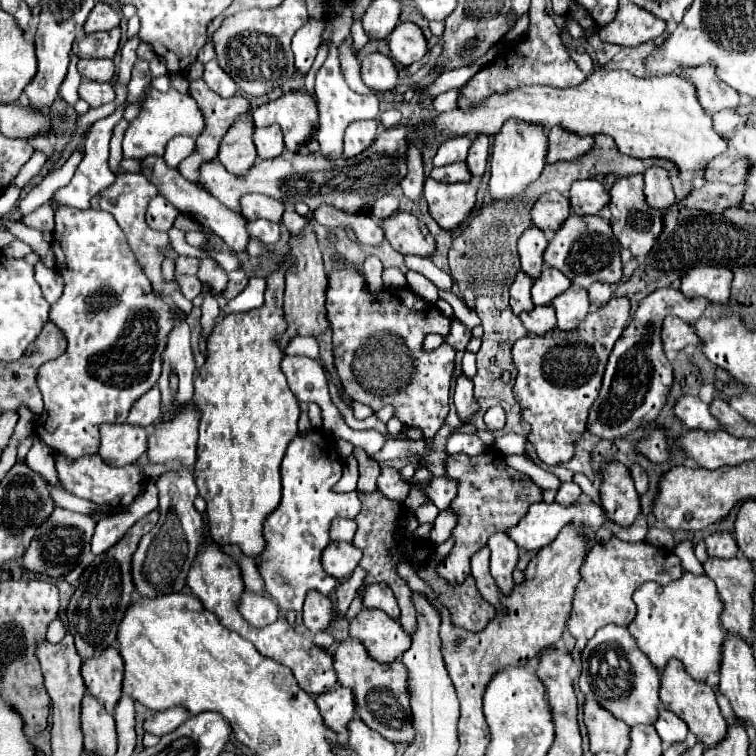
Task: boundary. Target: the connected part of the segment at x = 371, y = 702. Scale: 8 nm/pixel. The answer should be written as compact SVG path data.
M352 637L338 643L332 657L334 657L334 671L338 677L338 683L344 687L350 687L354 693L358 717L372 731L380 733L388 741L410 743L414 739L414 729L412 729L412 711L408 705L404 665L400 661L376 663L376 659L372 659L364 651L364 645Z

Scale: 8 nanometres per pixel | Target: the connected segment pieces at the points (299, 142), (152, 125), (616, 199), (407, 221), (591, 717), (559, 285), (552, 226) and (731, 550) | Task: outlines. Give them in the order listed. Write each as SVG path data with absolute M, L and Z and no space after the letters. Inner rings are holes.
M290 89L276 101L268 101L252 111L256 127L280 125L284 143L292 153L298 153L312 139L318 127L316 95L306 89Z
M152 89L152 93L148 95L148 99L144 101L140 109L140 115L128 125L124 133L124 141L122 141L124 157L130 157L130 159L144 159L148 155L162 157L166 143L174 135L182 133L182 135L198 137L202 131L204 131L204 117L196 101L190 95L180 95L176 89L170 89L168 93L160 93Z
M642 175L620 177L620 179L616 179L614 187L610 189L610 203L608 203L608 207L612 211L610 225L614 231L614 237L620 241L622 247L630 249L630 253L636 259L642 259L650 253L650 249L654 247L654 243L662 231L662 213L656 211L654 207L648 207L648 201L644 199L642 187L644 187Z
M392 213L390 219L380 221L380 227L388 243L402 255L426 257L434 253L434 239L430 237L426 225L412 213Z
M594 699L584 701L584 725L590 739L590 751L612 751L624 755L628 749L630 727L620 719L614 719L610 711L600 707Z
M544 267L542 275L532 285L534 305L548 305L556 295L564 293L570 287L570 279L552 267Z
M558 191L544 193L532 207L532 223L544 233L554 233L570 215L570 201Z
M712 533L704 539L706 543L706 549L708 549L708 555L712 557L722 557L722 559L730 559L738 553L738 545L734 541L734 535L732 533Z

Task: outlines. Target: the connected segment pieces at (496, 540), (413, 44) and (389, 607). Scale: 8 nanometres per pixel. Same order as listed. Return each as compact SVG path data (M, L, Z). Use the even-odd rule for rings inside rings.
M496 533L488 539L488 547L492 551L490 555L490 573L502 593L510 593L514 587L512 571L518 563L518 547L512 543L512 539L506 533Z
M414 23L396 25L396 29L388 37L388 45L392 57L402 65L412 65L414 61L420 61L428 51L422 29Z
M384 583L368 585L362 603L364 603L364 607L384 611L384 613L386 613L388 617L392 617L392 619L398 619L398 615L400 615L400 609L398 609L398 605L396 605L394 593L392 593L392 589L388 589L388 585L384 585Z

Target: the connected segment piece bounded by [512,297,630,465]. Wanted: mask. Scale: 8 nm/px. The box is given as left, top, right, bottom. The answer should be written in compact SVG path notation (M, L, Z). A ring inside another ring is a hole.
M616 297L610 299L604 307L600 307L596 313L590 313L572 331L552 329L548 331L548 335L526 335L518 339L518 343L512 347L512 359L518 369L514 381L514 399L520 405L522 421L530 425L528 441L536 447L536 453L544 463L558 465L574 455L574 441L586 429L586 417L592 403L596 401L596 395L600 393L600 383L608 355L612 353L614 343L620 339L622 331L626 329L628 317L630 317L630 301L626 297Z

